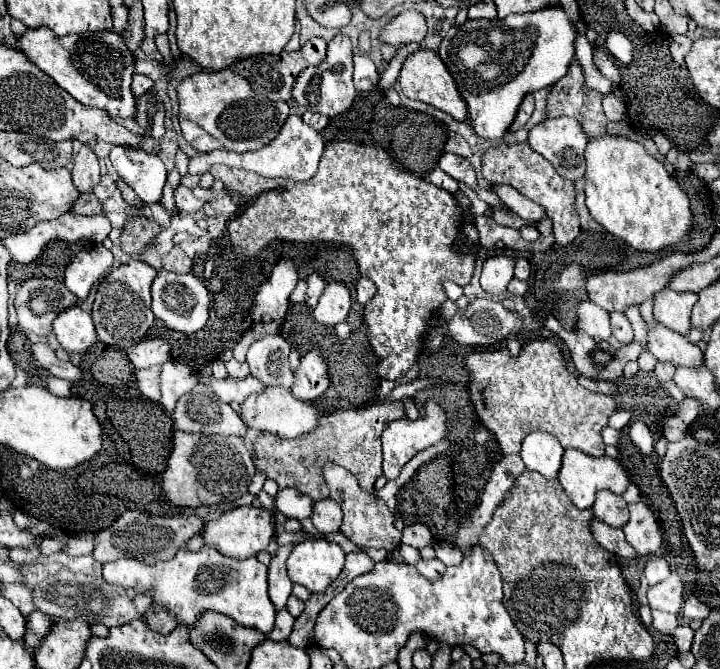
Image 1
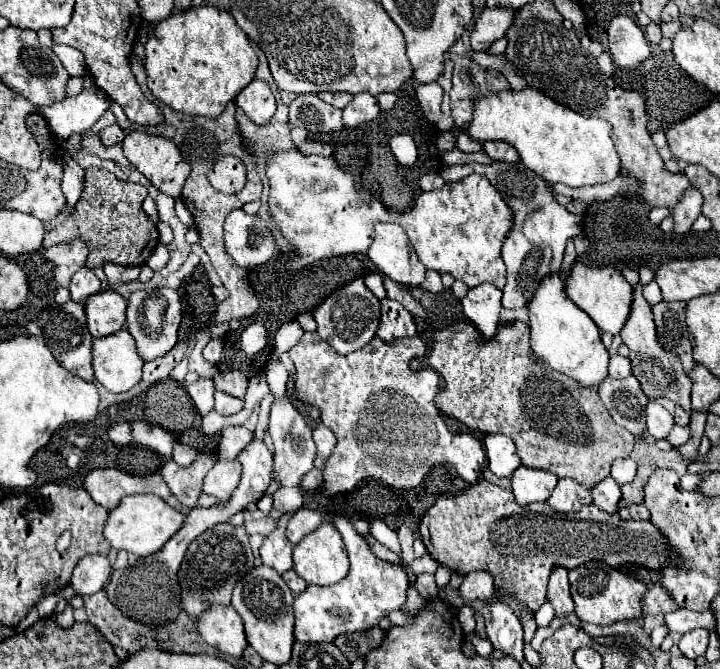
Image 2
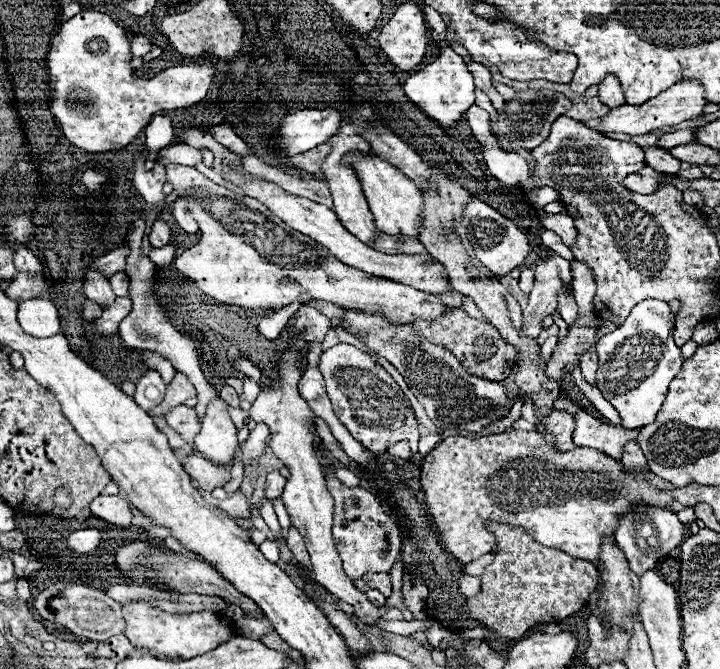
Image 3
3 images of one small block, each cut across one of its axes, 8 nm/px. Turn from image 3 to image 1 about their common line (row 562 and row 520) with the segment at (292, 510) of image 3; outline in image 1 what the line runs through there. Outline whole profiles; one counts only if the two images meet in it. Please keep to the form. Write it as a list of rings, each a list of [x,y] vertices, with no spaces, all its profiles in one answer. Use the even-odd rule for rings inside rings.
[[[326,498],[314,504],[314,512],[310,518],[320,534],[338,532],[342,524],[342,508],[332,498]]]

